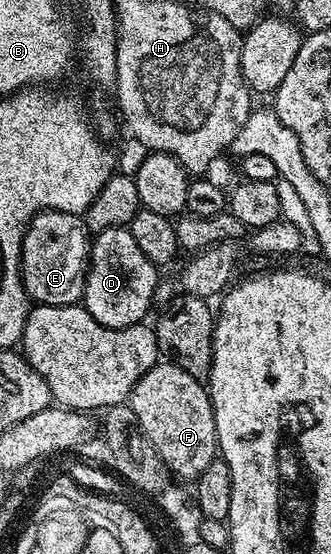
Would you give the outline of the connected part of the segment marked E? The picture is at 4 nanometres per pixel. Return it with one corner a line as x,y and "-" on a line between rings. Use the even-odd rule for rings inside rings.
49,209
35,214
23,236
19,274
23,277
23,289
32,302
40,305
74,305
83,300
83,284
87,278
89,260
89,232
84,218
78,213
62,213

